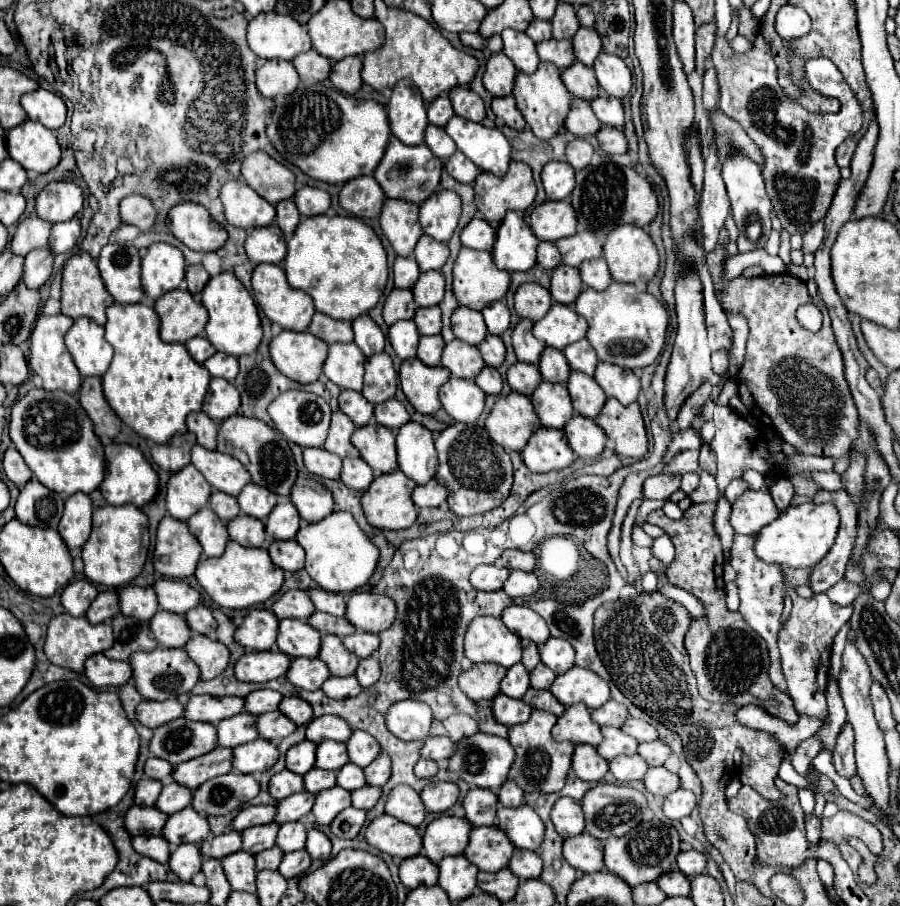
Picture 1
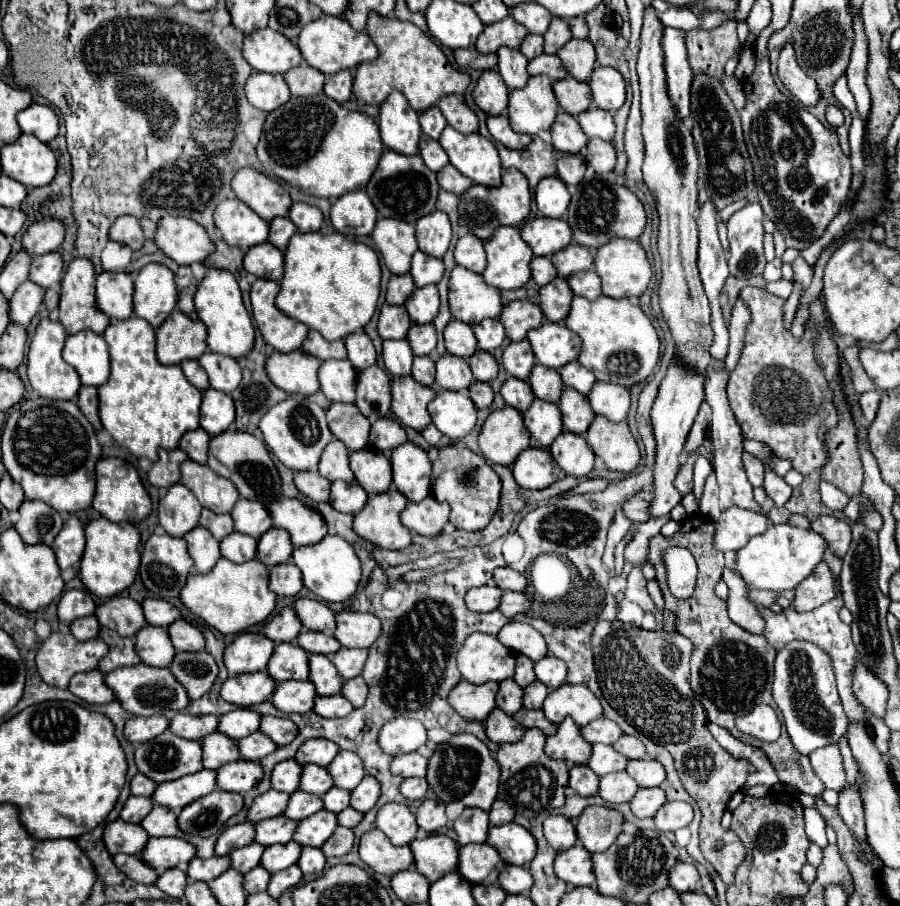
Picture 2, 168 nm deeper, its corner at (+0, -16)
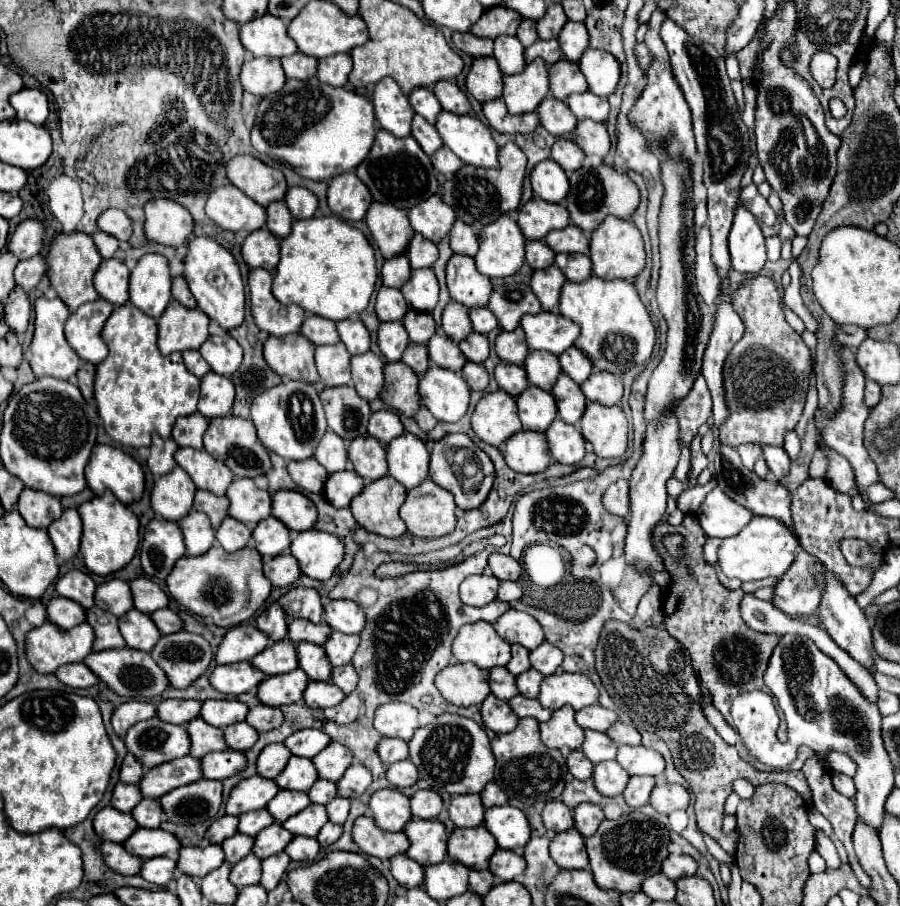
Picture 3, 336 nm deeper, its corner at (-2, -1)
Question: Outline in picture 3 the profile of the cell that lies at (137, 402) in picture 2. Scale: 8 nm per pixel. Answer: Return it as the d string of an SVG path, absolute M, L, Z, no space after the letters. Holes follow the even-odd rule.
M125 303L117 311L111 313L107 319L103 331L101 331L103 341L109 347L109 355L97 365L95 373L95 401L97 401L97 411L103 421L103 427L107 435L125 445L125 447L149 447L151 445L151 433L157 431L163 439L171 437L171 427L177 417L191 415L197 411L197 399L199 399L199 379L193 377L181 359L181 353L171 353L171 355L161 355L157 349L157 323L153 317L147 317L135 305Z

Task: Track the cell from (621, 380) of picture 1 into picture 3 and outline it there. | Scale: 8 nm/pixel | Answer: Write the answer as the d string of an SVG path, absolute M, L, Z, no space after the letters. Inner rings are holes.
M597 371L587 377L587 381L581 385L581 391L585 399L589 401L599 401L601 405L617 405L621 395L623 395L623 383L619 377L607 373L607 371Z

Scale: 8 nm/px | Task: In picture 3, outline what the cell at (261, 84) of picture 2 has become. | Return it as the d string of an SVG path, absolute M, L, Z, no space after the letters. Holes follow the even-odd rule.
M253 57L241 67L241 85L247 93L267 95L277 93L285 85L287 77L283 73L279 59L269 57Z

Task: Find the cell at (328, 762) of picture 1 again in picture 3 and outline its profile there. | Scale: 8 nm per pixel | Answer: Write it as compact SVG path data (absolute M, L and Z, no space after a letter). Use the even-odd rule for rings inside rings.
M291 757L287 767L273 779L279 789L291 789L291 791L307 791L317 781L317 769L311 763L311 759L303 757Z

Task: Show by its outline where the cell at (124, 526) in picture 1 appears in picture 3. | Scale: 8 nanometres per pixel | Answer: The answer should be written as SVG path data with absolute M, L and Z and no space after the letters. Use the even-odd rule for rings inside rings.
M103 493L103 497L93 497L77 507L83 519L81 553L87 569L95 575L109 575L123 569L135 555L139 545L139 519L129 511L113 493Z

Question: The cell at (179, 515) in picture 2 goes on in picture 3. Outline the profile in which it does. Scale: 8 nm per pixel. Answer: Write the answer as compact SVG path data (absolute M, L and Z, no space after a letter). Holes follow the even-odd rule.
M175 467L171 473L159 477L151 491L151 509L167 521L183 519L193 507L195 483L187 473Z

